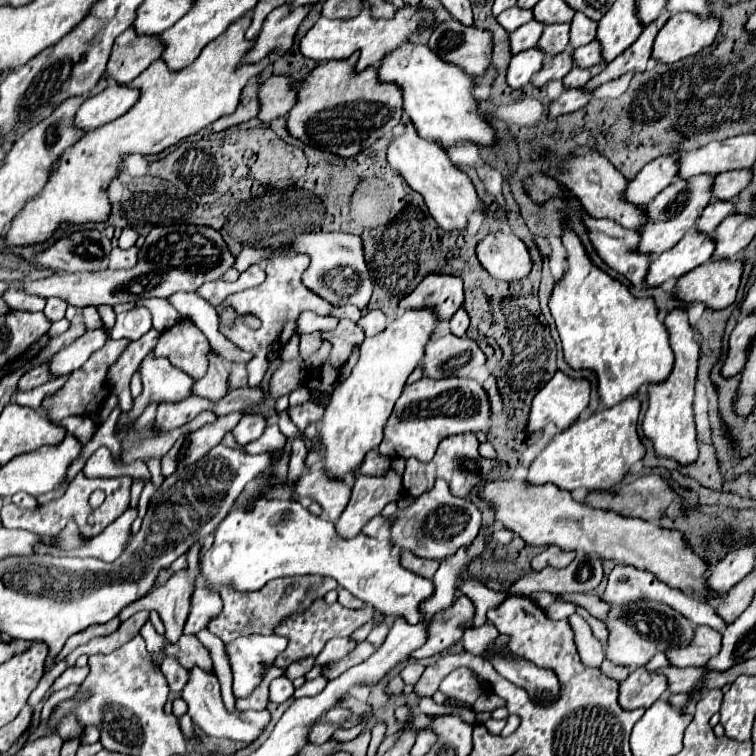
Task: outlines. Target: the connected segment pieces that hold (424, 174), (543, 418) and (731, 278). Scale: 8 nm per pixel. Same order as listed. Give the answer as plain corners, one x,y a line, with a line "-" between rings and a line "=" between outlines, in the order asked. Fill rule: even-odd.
406,122
404,136
396,138
388,146
388,162
394,170
402,174
402,178
408,182
408,186
424,196
424,202
432,214
432,218
438,222
442,230
464,230
468,226
468,216
474,210
484,212
486,204
478,198
470,178
460,172
450,158
446,156
446,150
430,140
424,140
412,122
=
556,372
554,378
536,394
530,408
528,432
542,430
546,424
568,428
580,416
590,402
590,380
570,378
564,372
=
716,258
692,272
684,274
676,282
676,296
684,304
704,302
710,308
726,308
734,302
740,286
744,260

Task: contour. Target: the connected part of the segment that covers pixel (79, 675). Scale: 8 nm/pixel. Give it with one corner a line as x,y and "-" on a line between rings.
72,666
72,668
68,668
62,676
58,676
58,678
56,678
54,688
56,688
56,690
60,690
60,688
66,688
66,686
70,686
70,684
82,684
86,676
88,676
88,668

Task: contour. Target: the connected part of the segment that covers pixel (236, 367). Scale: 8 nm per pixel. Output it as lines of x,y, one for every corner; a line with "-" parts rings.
232,364
232,368
230,368
230,388
242,386
244,378
246,378
246,364

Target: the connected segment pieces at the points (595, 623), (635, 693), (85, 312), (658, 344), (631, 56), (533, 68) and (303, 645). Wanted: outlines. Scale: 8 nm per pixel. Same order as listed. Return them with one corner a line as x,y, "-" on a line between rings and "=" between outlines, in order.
576,606
576,612
588,622
588,626
592,628
594,638
598,638
602,644
606,644
606,640
608,640
608,628
606,628
606,624
600,622
598,618
594,618
594,616
592,616
586,608
582,608
582,606
=
636,668
624,684
620,684
620,706
626,710
634,708
650,708
664,692
666,680
660,674
648,672
646,668
=
85,307
80,309
80,312
82,314
83,321
88,329
94,330
96,328
105,326
95,307
=
562,220
562,244
566,248
566,272
564,276
554,284
554,290
550,294
548,306
556,320
556,328
562,340
566,362
572,368
590,368
598,374
598,394
604,400
604,404
618,404
622,398
632,396
638,392
640,384
660,382
668,376
674,364
674,352
670,348
670,334
664,322
658,318
658,308
654,298
638,298
630,292
626,284
612,278
604,270
600,270
590,256
586,254
586,248
578,234
572,230
568,220
=
664,10
652,24
648,24
648,26
644,28
644,32
640,34
640,38
638,38
628,50
624,50
616,60
612,60
612,62
596,76
596,80
590,80
590,82
586,84
586,88
592,88
592,90
594,90
594,88
602,86
604,82
614,80
614,78
618,78
618,76
622,76
622,74
626,74
626,72
630,72
630,70
636,70
636,72
646,70
646,64
648,64
648,60
650,60
650,56
652,56
654,38
656,38
656,34
660,32
660,28
666,24
668,18
670,18
670,12
=
528,48
524,52
518,52
508,68
508,84
512,88
526,86
532,76
542,68
542,62
546,58
546,52
540,48
=
316,600
316,604
312,604
312,608
308,608
308,612
302,612
300,616
292,616
292,620
284,620
284,624
280,624
280,628
276,628
276,634
288,636
290,644
284,650
284,656
280,656
280,660
276,660
276,666
286,668
290,662
306,658
306,656
318,656
320,648
324,648
324,644
336,636
350,636
354,630
358,630
360,626
364,626
368,620
372,620
374,616
374,608
366,606
362,610
348,610
344,606
336,604
326,604
324,600

